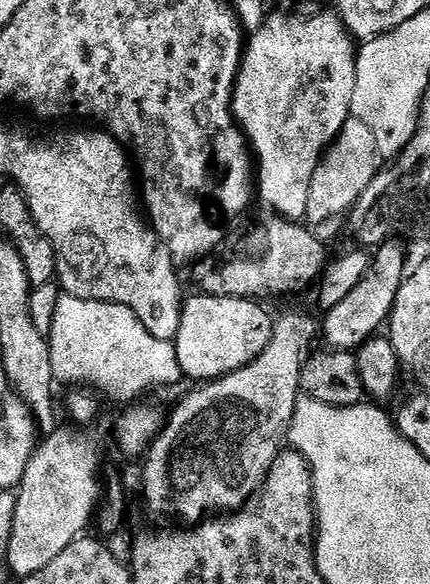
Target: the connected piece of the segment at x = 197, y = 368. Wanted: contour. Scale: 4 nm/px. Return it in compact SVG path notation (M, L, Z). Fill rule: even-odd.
M194 295L185 300L178 338L173 340L183 376L187 380L213 381L223 379L255 363L272 341L275 320L252 299L233 299L227 295Z

